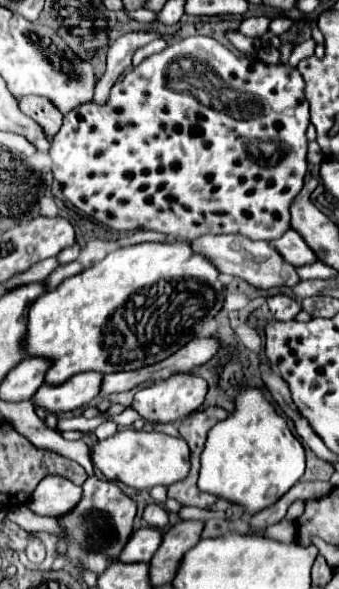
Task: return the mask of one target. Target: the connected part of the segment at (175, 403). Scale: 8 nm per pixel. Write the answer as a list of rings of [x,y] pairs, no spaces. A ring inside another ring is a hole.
[[[179,373],[169,377],[167,381],[157,381],[151,387],[139,389],[131,403],[131,409],[135,409],[145,421],[151,423],[175,423],[177,419],[183,419],[197,411],[205,399],[205,393],[207,393],[205,379],[191,373]]]

